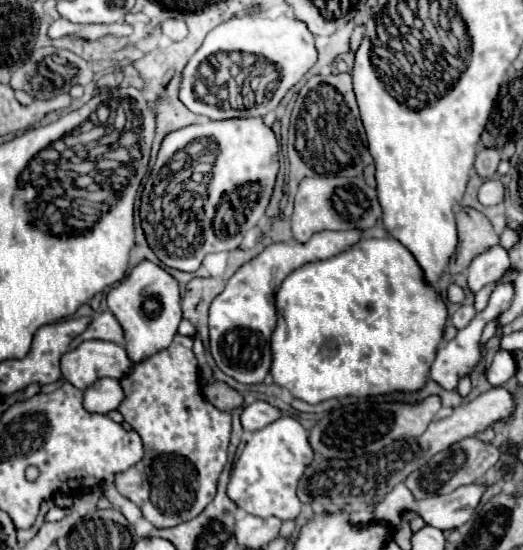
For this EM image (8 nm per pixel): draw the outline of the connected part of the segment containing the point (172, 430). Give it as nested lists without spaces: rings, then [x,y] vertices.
[[[176,335],[170,347],[158,351],[156,355],[152,355],[152,359],[136,363],[130,375],[120,381],[126,397],[118,411],[124,415],[124,421],[130,423],[130,427],[142,437],[144,459],[130,467],[126,473],[116,475],[114,485],[118,493],[130,499],[158,529],[176,527],[204,511],[204,507],[216,495],[216,481],[226,465],[228,455],[232,417],[228,411],[220,411],[206,403],[198,383],[198,361],[192,353],[192,345],[194,337]]]

